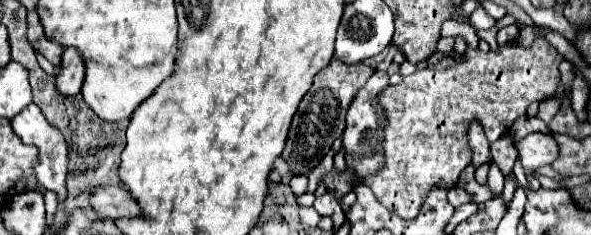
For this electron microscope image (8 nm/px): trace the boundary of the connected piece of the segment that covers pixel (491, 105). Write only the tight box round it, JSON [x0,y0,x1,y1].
[366,39,563,219]

